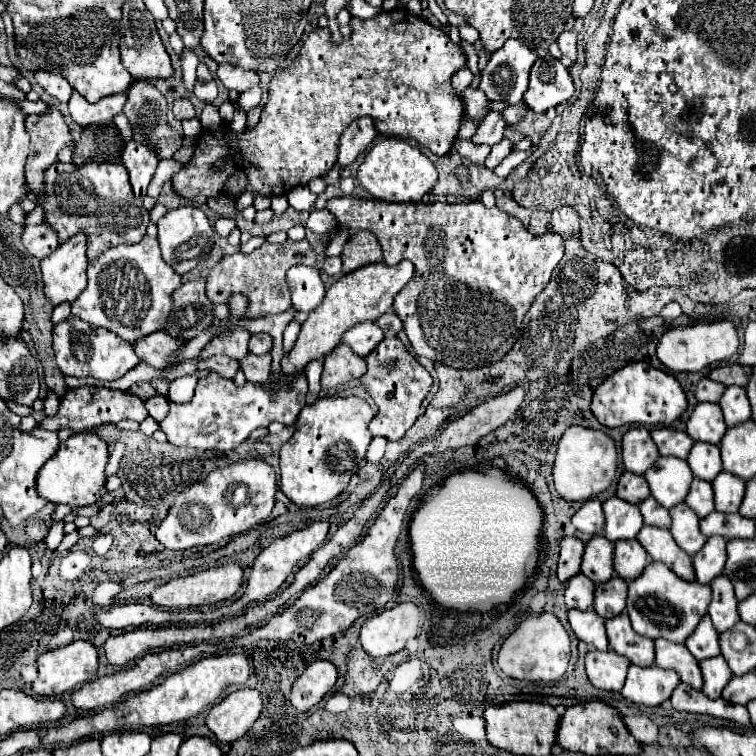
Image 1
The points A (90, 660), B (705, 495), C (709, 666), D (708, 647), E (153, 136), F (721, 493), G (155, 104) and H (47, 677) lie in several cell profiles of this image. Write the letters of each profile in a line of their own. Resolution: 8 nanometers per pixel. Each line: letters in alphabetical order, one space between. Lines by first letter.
A H
B
C
D
E G
F

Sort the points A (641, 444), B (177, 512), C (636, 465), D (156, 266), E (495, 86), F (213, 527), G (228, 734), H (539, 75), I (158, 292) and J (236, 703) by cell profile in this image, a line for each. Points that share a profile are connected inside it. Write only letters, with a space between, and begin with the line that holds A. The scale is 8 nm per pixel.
A C
B F
D I
E
G J
H

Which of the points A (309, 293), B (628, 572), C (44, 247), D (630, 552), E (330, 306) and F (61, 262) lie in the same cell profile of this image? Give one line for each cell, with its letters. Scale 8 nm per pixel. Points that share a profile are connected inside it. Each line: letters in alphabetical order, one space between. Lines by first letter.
A
B D
C
E
F

